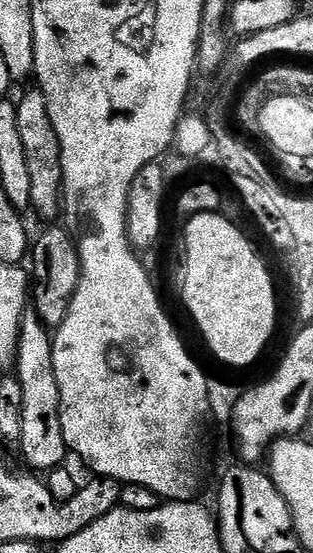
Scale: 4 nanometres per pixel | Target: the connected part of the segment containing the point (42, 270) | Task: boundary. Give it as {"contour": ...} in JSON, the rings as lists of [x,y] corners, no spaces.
{"contour":[[[59,224],[48,225],[51,227],[49,227],[48,230],[36,240],[36,242],[34,239],[33,245],[29,250],[29,263],[31,262],[31,266],[29,265],[29,294],[33,299],[33,309],[39,313],[39,321],[48,328],[58,328],[59,325],[61,325],[65,320],[65,316],[69,316],[69,308],[73,304],[73,296],[77,292],[77,284],[79,283],[79,277],[81,276],[81,260],[79,259],[79,249],[77,249],[75,246],[75,239],[71,237],[71,231],[64,228],[62,225],[59,225],[60,227],[55,225]]]}

